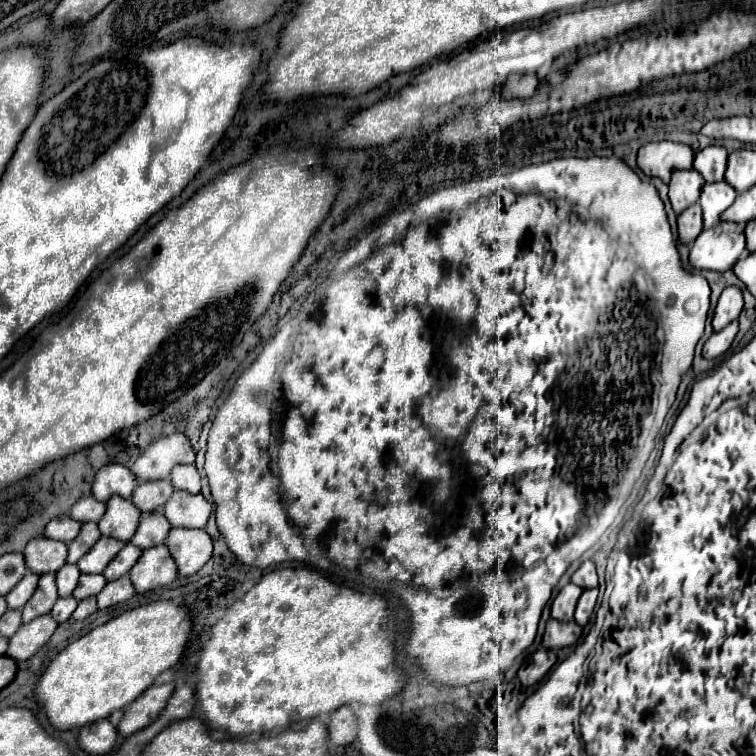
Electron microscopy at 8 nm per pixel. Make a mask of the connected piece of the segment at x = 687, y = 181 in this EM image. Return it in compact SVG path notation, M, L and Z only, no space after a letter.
M678 170L676 174L672 174L670 180L670 202L676 214L684 212L688 206L696 204L700 200L700 192L702 186L706 182L700 178L700 174L696 170Z

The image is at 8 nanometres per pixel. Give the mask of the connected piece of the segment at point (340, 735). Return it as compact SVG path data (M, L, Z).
M340 706L330 714L328 740L336 746L348 746L356 738L356 716L348 706Z

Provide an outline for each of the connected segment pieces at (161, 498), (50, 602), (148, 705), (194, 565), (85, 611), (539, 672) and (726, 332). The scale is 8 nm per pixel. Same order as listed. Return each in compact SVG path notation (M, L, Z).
M170 480L140 482L132 494L132 502L140 512L154 512L154 510L162 510L164 502L168 502L172 492L174 486Z
M46 572L40 576L36 592L32 594L32 598L26 602L26 606L22 610L22 622L26 624L32 618L48 614L52 610L56 598L58 598L58 594L56 594L56 584L54 584L54 574Z
M162 684L162 686L150 686L140 698L136 698L124 712L120 724L118 724L118 734L130 736L150 722L156 720L160 710L166 706L168 698L174 692L174 684Z
M172 528L166 546L178 564L180 576L196 574L212 556L212 538L206 530Z
M92 596L92 598L84 598L84 600L80 600L78 602L78 608L74 610L74 614L72 614L72 618L74 620L84 620L86 616L90 616L92 612L96 612L96 598Z
M536 650L528 660L528 664L518 670L518 678L522 686L532 686L540 682L554 664L556 664L556 654L552 650Z
M738 320L730 322L724 330L714 332L714 334L706 340L706 344L704 344L704 348L702 348L702 356L708 358L708 360L722 356L722 354L730 348L730 344L732 344L732 340L734 340L736 334L738 334Z

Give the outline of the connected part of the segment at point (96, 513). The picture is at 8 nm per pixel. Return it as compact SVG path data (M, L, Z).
M82 496L80 500L76 500L76 502L70 506L68 516L70 516L70 518L76 518L78 522L90 522L90 520L98 522L98 520L102 518L104 510L106 510L106 504L104 504L104 502L98 502L98 500L92 498L92 496Z

